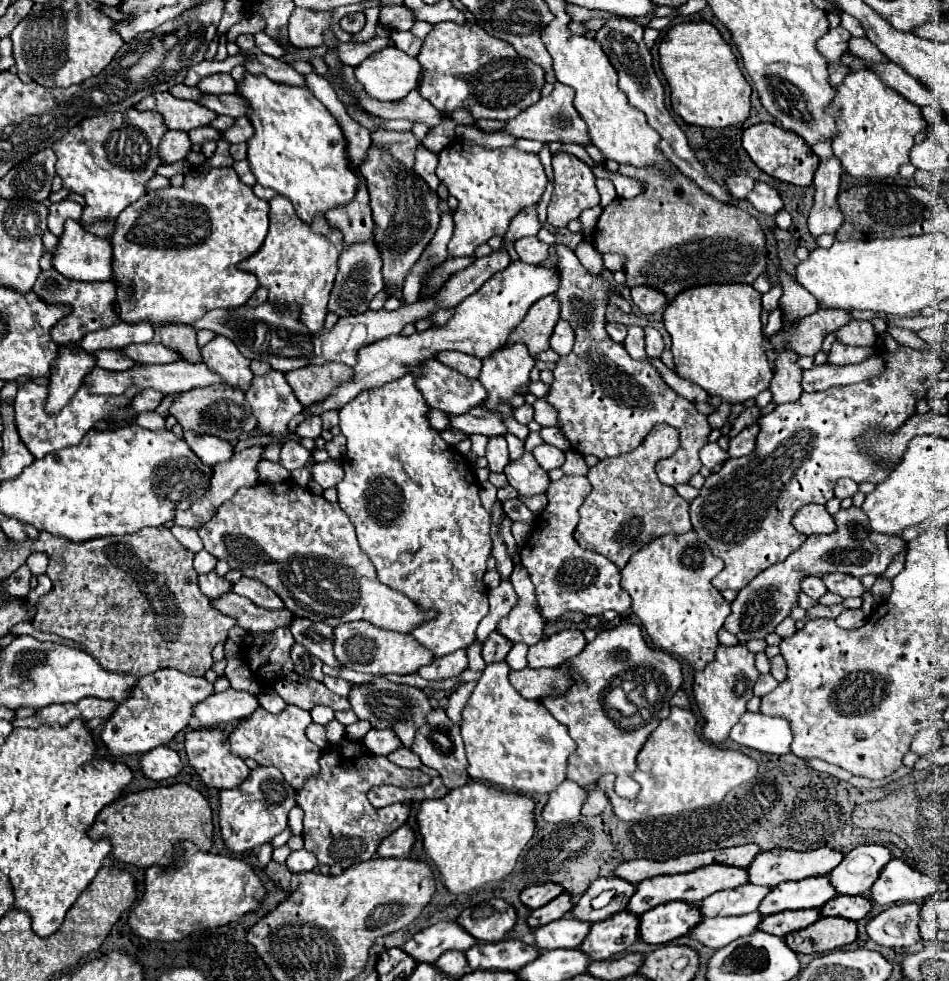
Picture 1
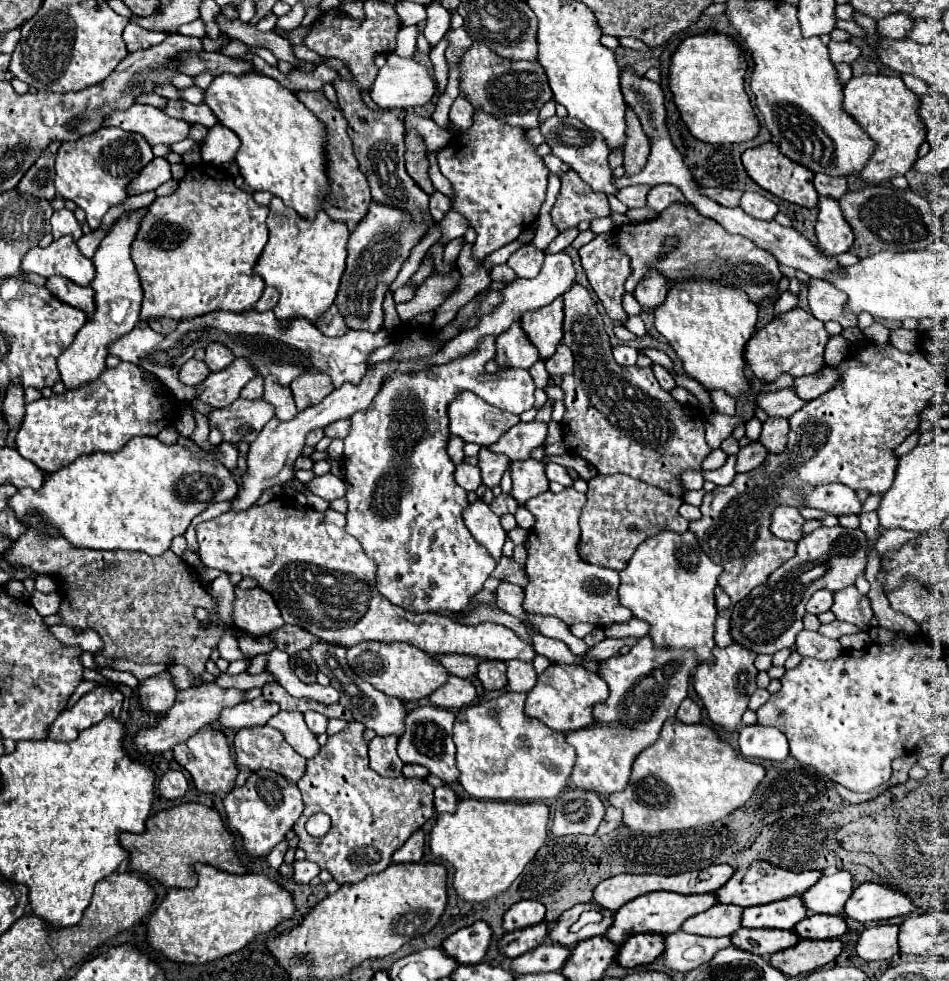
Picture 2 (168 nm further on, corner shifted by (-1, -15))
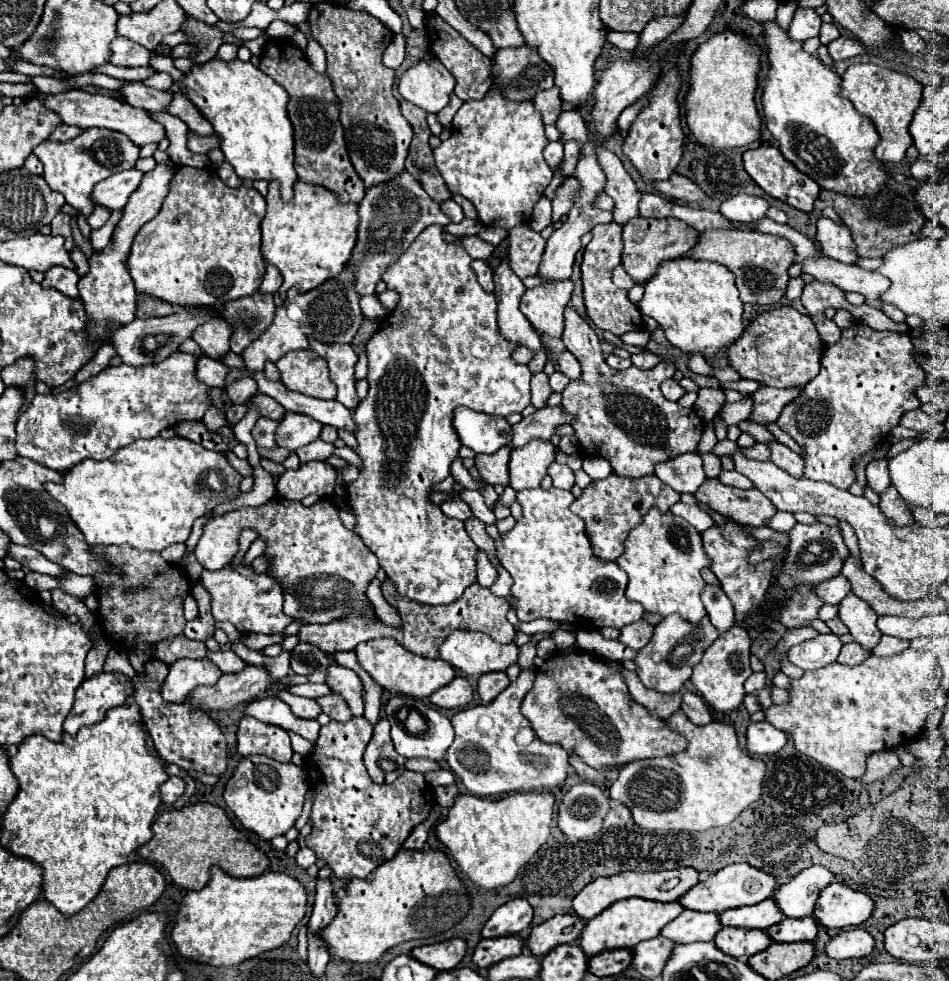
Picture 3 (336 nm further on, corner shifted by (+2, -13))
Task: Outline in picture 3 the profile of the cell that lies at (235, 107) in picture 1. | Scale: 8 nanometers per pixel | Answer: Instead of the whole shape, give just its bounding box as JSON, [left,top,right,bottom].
[119,81,173,111]

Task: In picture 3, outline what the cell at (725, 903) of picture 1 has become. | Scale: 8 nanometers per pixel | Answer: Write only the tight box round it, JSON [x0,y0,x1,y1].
[661,911,721,943]

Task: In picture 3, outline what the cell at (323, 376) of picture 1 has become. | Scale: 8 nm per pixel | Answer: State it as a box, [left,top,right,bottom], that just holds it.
[277,351,335,399]

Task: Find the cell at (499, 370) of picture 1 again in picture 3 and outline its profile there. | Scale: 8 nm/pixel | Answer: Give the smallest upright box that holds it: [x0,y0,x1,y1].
[493,255,545,373]

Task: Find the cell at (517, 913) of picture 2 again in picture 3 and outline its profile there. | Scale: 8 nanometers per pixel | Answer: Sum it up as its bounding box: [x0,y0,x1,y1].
[481,899,533,939]

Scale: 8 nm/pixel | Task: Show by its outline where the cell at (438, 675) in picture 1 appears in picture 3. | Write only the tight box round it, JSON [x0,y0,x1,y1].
[429,677,473,709]

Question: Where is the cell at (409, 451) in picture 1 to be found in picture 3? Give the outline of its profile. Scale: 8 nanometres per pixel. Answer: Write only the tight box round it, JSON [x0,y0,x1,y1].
[347,225,531,605]

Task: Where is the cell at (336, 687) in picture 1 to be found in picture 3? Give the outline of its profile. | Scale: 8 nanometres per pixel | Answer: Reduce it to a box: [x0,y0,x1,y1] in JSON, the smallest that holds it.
[289,683,331,699]

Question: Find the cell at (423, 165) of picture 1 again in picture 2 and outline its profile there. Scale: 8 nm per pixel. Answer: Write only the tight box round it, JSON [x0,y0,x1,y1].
[430,191,450,221]

